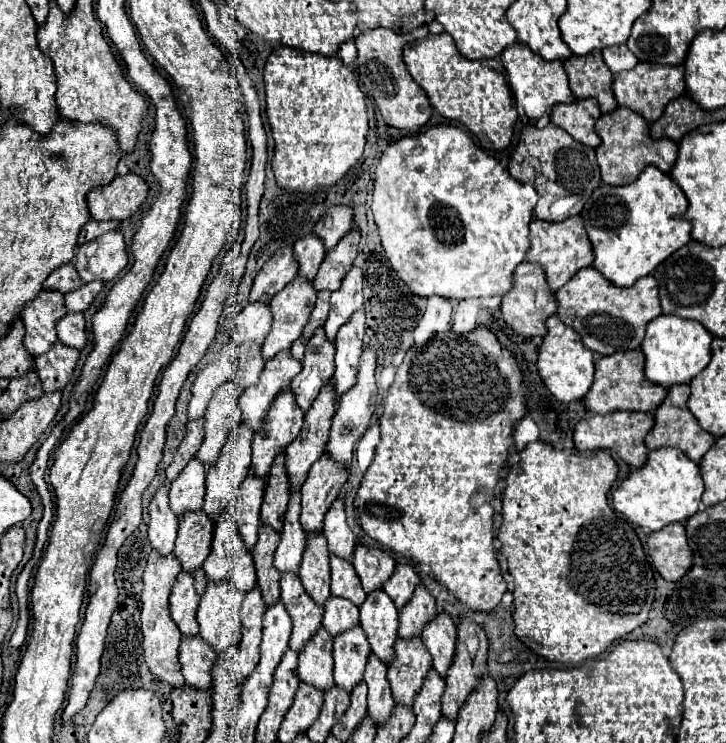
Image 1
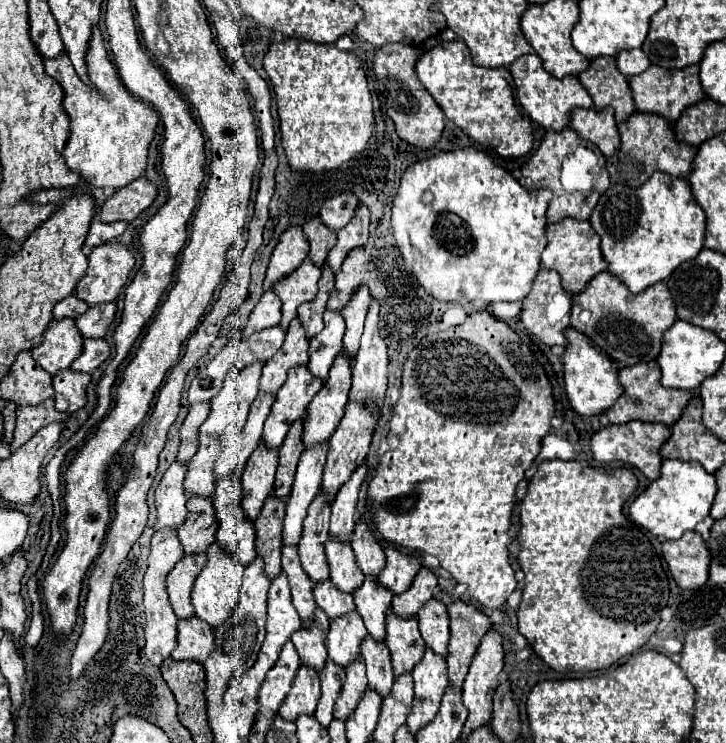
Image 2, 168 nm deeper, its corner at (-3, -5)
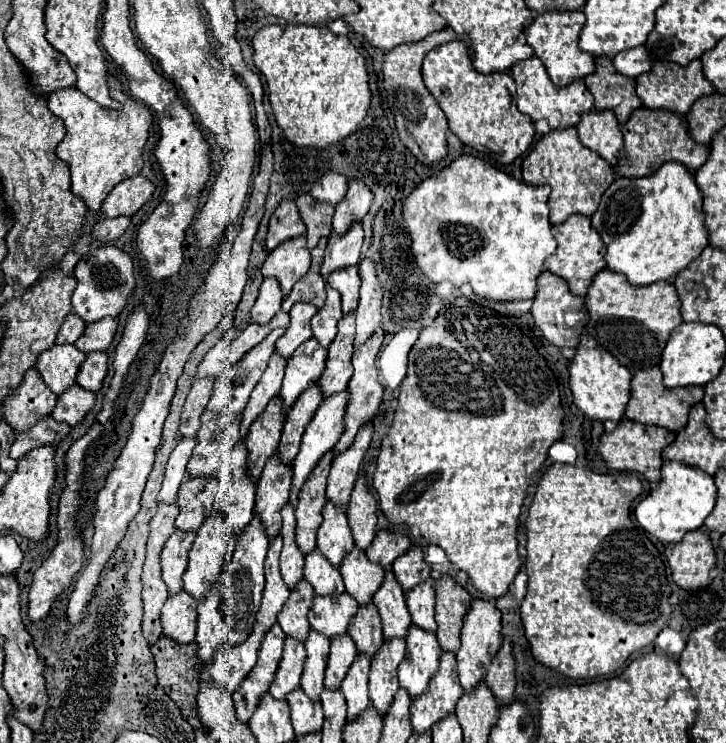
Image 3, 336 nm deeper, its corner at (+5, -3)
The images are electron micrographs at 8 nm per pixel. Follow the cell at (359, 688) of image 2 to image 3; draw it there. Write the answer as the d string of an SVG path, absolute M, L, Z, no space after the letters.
M341 634L341 638L331 638L331 650L327 658L327 670L325 670L325 686L335 690L341 686L353 658L357 656L357 648L353 646L353 640L349 634Z

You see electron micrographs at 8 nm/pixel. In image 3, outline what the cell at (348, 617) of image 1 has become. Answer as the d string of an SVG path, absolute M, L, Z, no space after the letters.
M313 550L305 556L305 580L315 588L317 594L341 594L345 592L345 586L343 586L343 578L339 574L339 568L335 568L333 564L327 562L327 558Z

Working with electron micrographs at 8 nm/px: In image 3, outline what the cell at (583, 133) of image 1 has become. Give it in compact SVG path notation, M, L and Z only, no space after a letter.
M587 112L585 116L581 116L577 132L583 146L595 150L611 166L617 166L623 148L623 134L613 112Z

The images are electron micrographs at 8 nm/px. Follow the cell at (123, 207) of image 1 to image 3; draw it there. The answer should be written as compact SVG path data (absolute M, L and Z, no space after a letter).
M133 176L123 182L119 182L109 196L105 198L105 204L101 208L103 216L115 218L115 216L133 216L145 202L151 200L155 192L155 186L145 176Z

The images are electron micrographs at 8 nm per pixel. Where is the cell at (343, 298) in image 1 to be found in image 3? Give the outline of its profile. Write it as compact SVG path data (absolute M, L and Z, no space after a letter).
M353 222L353 228L349 228L343 236L331 234L327 250L325 250L321 274L327 278L329 272L333 272L333 270L355 266L359 262L361 244L363 244L361 222Z

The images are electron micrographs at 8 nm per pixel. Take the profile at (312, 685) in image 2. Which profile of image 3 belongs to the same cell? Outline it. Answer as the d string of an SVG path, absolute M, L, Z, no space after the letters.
M285 636L285 646L283 646L283 656L275 674L275 680L269 688L269 692L281 700L289 692L297 690L301 684L301 674L303 674L303 662L305 662L305 648L303 642L297 642L295 638Z

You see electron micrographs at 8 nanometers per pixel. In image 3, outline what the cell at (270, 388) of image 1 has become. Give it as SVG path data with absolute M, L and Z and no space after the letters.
M297 302L291 310L291 324L287 332L277 340L277 352L285 358L291 358L293 352L307 340L311 338L311 318L317 312L317 308L309 302Z

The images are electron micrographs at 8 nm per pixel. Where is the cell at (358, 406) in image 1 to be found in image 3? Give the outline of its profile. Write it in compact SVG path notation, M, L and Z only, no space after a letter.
M369 258L359 262L359 276L361 276L361 298L355 310L357 314L357 338L355 344L365 342L373 330L381 324L381 298L383 290L375 274L375 266Z

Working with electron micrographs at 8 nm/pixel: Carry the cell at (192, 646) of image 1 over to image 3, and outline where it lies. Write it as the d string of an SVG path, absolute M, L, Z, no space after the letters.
M185 590L167 598L161 610L163 632L179 644L189 644L195 640L195 618L197 618L197 600Z

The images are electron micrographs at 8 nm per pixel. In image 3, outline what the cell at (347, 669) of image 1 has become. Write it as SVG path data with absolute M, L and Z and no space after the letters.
M345 592L345 594L333 594L333 598L315 594L315 598L313 598L313 606L311 606L307 618L309 618L311 628L315 628L317 632L325 634L327 638L333 638L333 636L337 636L337 634L345 634L345 632L347 632L349 620L357 614L357 608L359 608L357 602L353 602L353 598L349 598L347 592Z

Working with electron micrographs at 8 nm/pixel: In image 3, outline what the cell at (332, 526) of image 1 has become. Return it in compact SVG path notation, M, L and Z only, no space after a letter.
M369 422L369 426L361 426L357 438L353 440L353 446L349 446L349 450L341 452L333 460L331 474L327 480L327 498L337 502L337 506L347 508L361 460L371 444L371 438L373 438L373 422Z

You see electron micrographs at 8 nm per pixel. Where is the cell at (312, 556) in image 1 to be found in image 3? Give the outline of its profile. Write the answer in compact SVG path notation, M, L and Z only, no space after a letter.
M333 450L323 454L323 458L317 462L309 478L299 490L299 504L295 508L297 516L297 544L303 554L309 554L315 550L315 536L317 528L321 526L321 512L327 502L325 488L327 488L327 476L333 460Z

